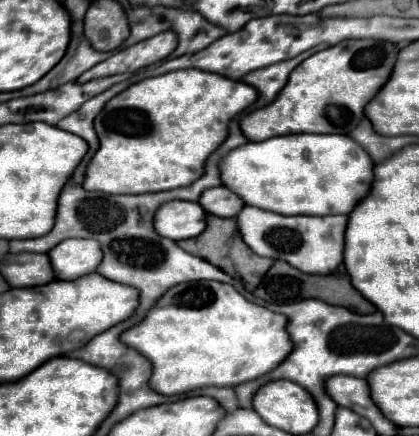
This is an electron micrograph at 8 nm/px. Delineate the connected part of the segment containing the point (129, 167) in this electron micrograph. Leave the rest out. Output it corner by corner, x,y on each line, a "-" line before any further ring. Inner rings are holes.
175,70
129,86
95,118
101,146
87,166
83,188
105,194
147,194
193,184
207,156
225,140
229,120
255,98
255,88
201,70

